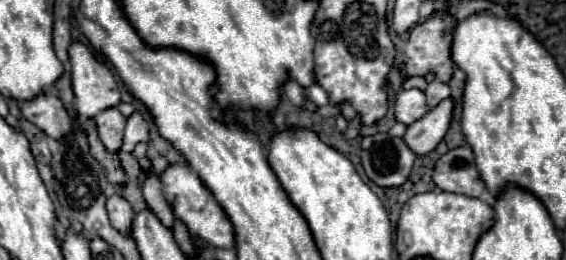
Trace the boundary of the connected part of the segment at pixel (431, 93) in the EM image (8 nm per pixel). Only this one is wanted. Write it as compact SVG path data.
M434 80L434 82L428 84L428 88L426 88L424 94L426 94L426 102L428 102L428 106L434 108L434 106L438 106L444 98L450 96L450 88L448 88L444 82Z

